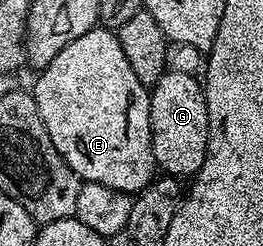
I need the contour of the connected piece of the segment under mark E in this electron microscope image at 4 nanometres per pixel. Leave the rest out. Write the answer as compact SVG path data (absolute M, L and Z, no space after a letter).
M96 28L77 36L73 44L65 44L48 66L38 71L39 79L33 85L41 120L45 120L45 132L53 140L53 148L61 152L65 164L83 182L105 184L105 188L117 188L117 192L134 196L157 177L157 167L151 147L151 95L148 87L137 80L125 52L121 52L119 35L114 30Z

